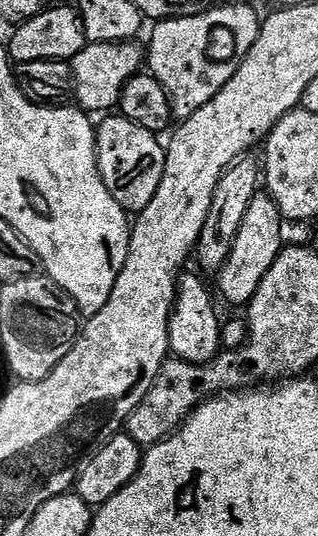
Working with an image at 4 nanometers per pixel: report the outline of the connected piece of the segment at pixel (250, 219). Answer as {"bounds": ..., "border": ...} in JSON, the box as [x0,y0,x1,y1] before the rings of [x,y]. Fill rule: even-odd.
{"bounds":[215,191,286,307],"border":[[[260,191],[257,192],[254,199],[250,199],[250,207],[246,207],[246,216],[242,219],[242,227],[238,227],[238,235],[234,239],[234,247],[230,247],[230,255],[226,259],[226,263],[220,270],[215,274],[216,285],[215,288],[218,290],[220,288],[220,293],[229,301],[232,305],[240,305],[240,307],[247,306],[248,302],[251,301],[253,295],[258,291],[258,283],[262,283],[262,279],[266,279],[266,271],[270,271],[270,267],[274,267],[274,259],[278,259],[281,249],[285,248],[286,240],[284,241],[284,228],[286,228],[286,222],[283,217],[281,217],[278,207],[274,203],[274,199],[268,196],[267,192]]]}

